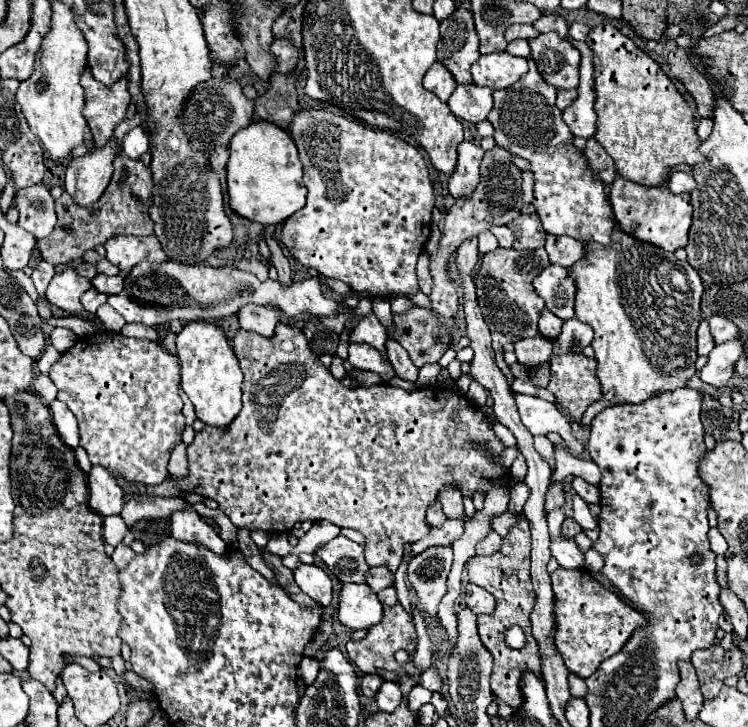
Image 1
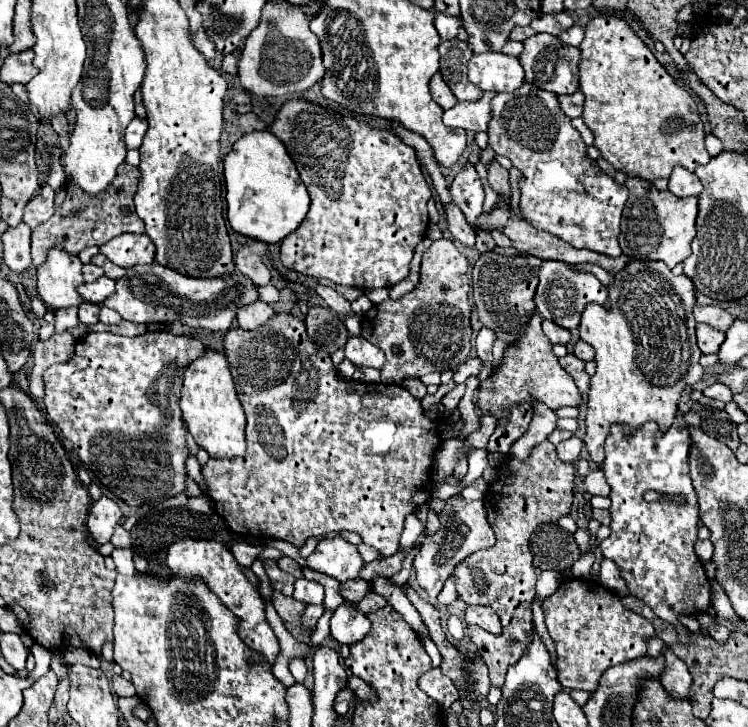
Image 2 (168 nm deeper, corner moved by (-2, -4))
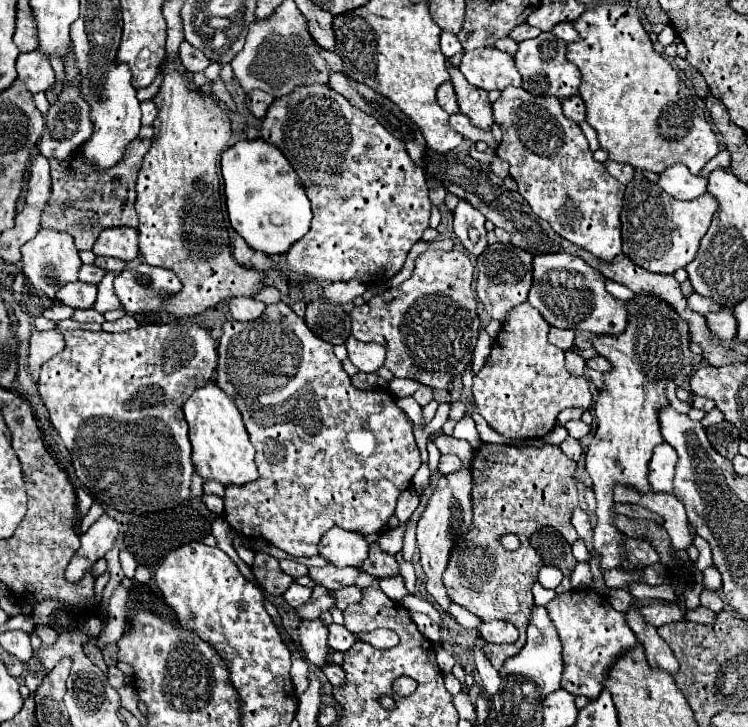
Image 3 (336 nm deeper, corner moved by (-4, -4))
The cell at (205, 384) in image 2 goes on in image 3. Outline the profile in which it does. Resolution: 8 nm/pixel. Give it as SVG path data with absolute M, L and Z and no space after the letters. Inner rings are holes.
M215 380L195 388L183 404L183 412L189 424L189 440L193 444L193 464L203 478L213 478L221 484L245 484L257 478L257 468L253 462L255 448L241 420L241 412Z

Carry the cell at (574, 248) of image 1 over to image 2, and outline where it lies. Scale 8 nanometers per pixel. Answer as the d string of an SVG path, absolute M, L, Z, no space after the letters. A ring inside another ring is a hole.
M579 264L577 268L579 268L579 270L585 270L585 272L591 272L591 274L595 274L603 286L609 286L609 284L613 284L613 276L611 276L609 272L605 272L603 268L595 266L595 264Z

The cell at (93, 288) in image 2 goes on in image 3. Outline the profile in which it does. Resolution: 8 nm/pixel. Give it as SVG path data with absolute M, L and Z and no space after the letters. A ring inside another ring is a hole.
M71 282L59 290L57 300L71 308L91 308L97 298L97 286L87 282Z

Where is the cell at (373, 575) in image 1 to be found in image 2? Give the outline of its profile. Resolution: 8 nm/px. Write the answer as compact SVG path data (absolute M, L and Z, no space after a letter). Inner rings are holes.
M347 580L341 584L339 588L339 594L347 600L347 602L359 602L363 596L367 596L367 590L369 590L369 582L365 580Z

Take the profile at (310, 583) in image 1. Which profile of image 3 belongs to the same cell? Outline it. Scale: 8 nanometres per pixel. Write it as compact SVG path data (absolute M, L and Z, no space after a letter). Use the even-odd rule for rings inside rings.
M293 582L291 586L289 586L289 590L283 594L283 598L287 600L287 604L289 606L293 606L293 608L299 608L299 606L303 606L309 598L311 598L311 588L307 588L307 586L301 586L301 584L297 584L297 582Z

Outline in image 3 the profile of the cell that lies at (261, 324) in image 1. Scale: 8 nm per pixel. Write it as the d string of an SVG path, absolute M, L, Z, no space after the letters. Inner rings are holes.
M231 298L229 302L229 312L233 316L233 320L239 320L239 322L249 322L249 320L257 320L265 310L265 304L263 302L257 302L253 298Z

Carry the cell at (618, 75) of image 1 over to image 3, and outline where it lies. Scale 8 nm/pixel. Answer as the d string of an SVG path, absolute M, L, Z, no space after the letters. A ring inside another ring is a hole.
M619 2L597 4L583 12L573 26L581 38L567 46L567 58L581 70L579 96L587 108L587 122L595 128L601 150L607 152L609 160L655 174L665 172L669 166L685 164L693 174L699 174L707 160L719 152L717 136L707 124L697 96L681 82L677 70L655 52L649 34L641 26L637 10Z

